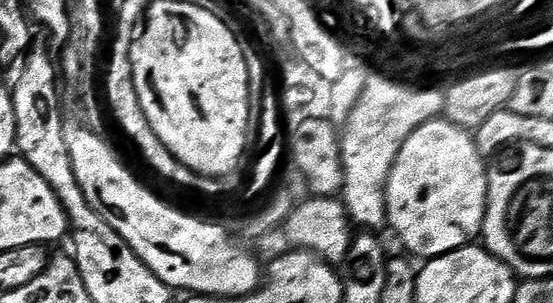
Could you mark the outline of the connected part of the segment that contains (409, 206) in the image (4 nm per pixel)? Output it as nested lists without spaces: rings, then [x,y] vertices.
[[[447,119],[431,120],[418,127],[398,151],[389,173],[385,199],[388,201],[387,224],[400,236],[409,254],[431,259],[473,244],[481,236],[488,206],[488,167],[485,154],[478,151],[475,136]]]

